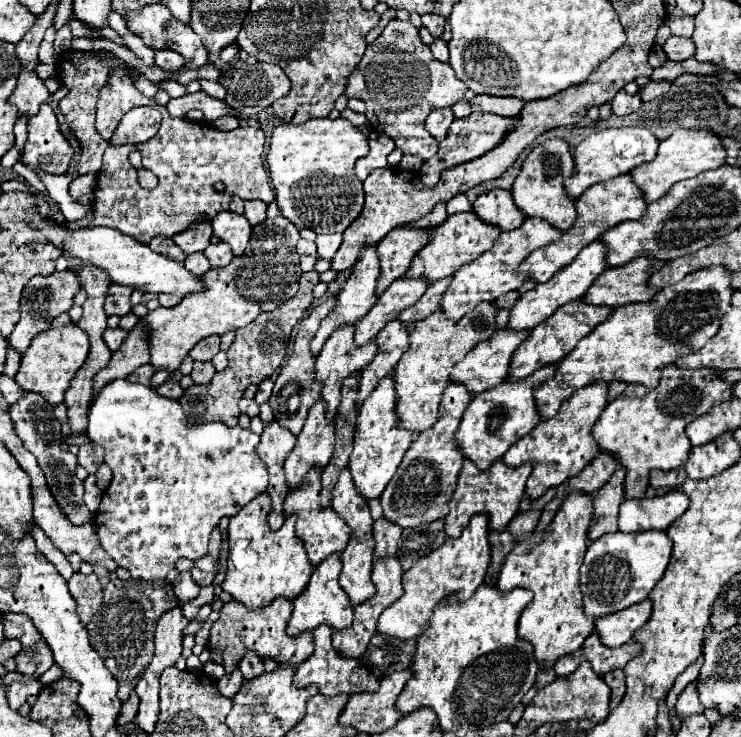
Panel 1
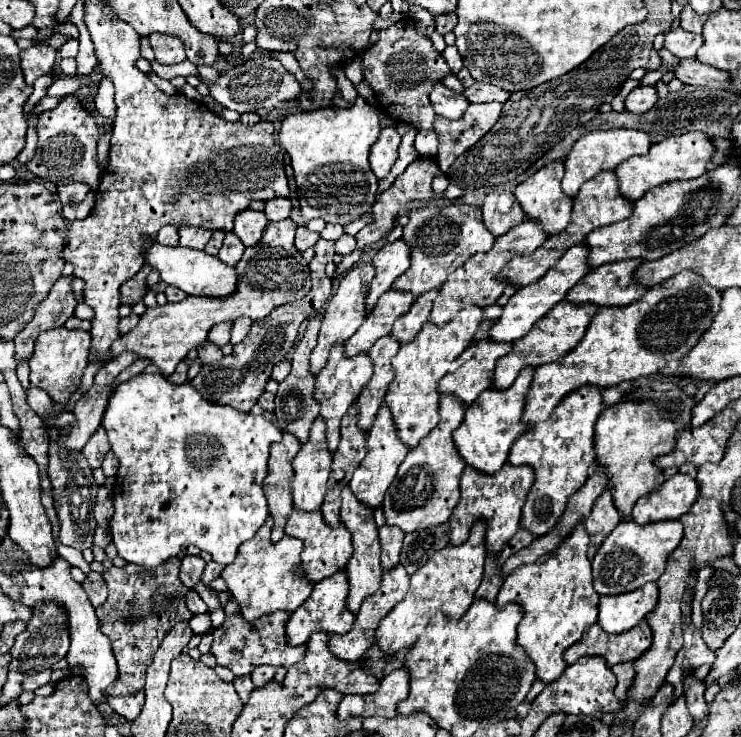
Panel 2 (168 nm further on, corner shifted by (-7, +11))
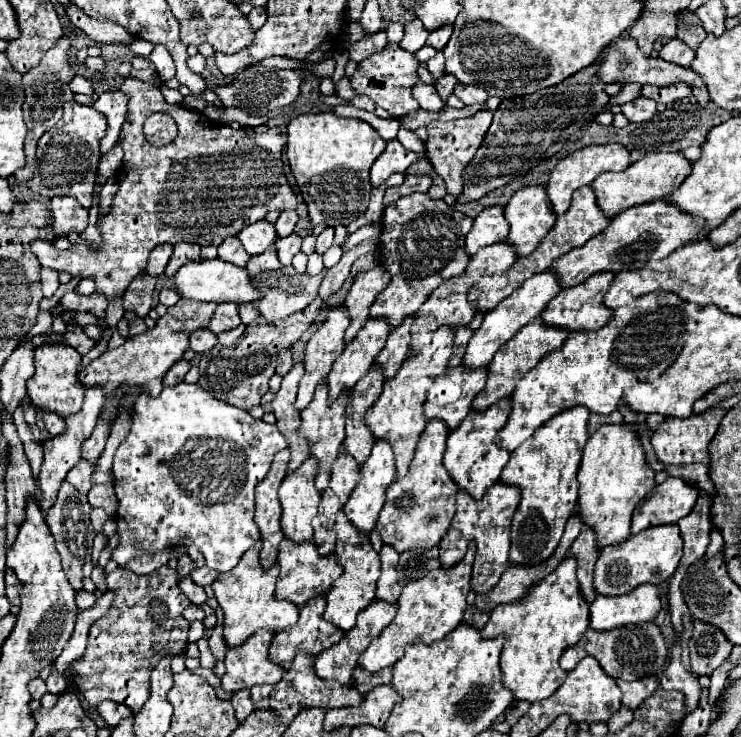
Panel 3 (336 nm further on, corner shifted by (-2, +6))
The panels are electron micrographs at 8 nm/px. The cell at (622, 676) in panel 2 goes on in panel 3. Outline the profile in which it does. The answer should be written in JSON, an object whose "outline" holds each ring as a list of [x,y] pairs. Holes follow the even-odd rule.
{"outline":[[[645,677],[645,679],[631,681],[631,683],[623,681],[623,679],[615,679],[615,681],[617,681],[619,689],[623,691],[623,705],[627,705],[631,711],[659,687],[655,677]]]}

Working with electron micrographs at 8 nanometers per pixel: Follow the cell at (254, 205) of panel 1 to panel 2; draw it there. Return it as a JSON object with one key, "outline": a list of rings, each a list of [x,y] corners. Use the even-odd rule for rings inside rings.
{"outline":[[[276,198],[276,200],[270,200],[266,202],[266,210],[264,214],[268,216],[270,222],[280,222],[280,220],[286,220],[292,212],[292,202],[288,198]]]}

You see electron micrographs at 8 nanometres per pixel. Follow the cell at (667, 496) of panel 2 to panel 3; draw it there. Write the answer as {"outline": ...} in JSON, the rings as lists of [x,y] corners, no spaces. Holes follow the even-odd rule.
{"outline":[[[669,477],[665,483],[657,485],[651,497],[635,509],[631,533],[639,533],[655,525],[677,523],[681,517],[691,513],[697,497],[699,491],[693,485],[679,477]]]}

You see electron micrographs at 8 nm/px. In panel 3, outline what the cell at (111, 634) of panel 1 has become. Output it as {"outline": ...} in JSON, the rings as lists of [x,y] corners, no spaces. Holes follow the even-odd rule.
{"outline":[[[161,565],[157,571],[149,575],[137,575],[129,569],[115,569],[113,573],[107,573],[107,591],[111,591],[113,605],[109,611],[99,617],[91,629],[89,629],[89,641],[87,651],[81,659],[77,659],[71,665],[71,671],[75,675],[77,689],[85,697],[89,705],[99,705],[105,699],[123,703],[137,713],[141,705],[149,699],[149,675],[153,667],[159,663],[159,659],[167,653],[181,653],[181,649],[187,647],[187,633],[189,633],[189,621],[183,617],[183,611],[191,605],[191,601],[181,593],[177,571],[169,565]]]}

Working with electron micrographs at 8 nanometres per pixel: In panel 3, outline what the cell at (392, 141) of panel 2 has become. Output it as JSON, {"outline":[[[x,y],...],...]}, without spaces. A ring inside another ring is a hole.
{"outline":[[[397,139],[387,141],[385,151],[375,159],[375,165],[371,167],[371,185],[379,187],[385,183],[393,173],[405,173],[405,169],[415,163],[419,157],[411,151],[407,151]]]}

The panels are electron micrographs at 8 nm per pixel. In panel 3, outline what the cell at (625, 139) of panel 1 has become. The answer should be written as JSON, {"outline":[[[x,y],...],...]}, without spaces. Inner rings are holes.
{"outline":[[[605,143],[605,145],[589,145],[583,147],[571,155],[567,155],[565,159],[561,159],[557,163],[557,167],[551,171],[551,179],[547,183],[547,193],[551,199],[551,205],[555,209],[557,215],[565,213],[571,205],[571,195],[575,189],[589,185],[595,181],[597,175],[605,173],[605,171],[625,171],[631,165],[631,151],[619,143]]]}

